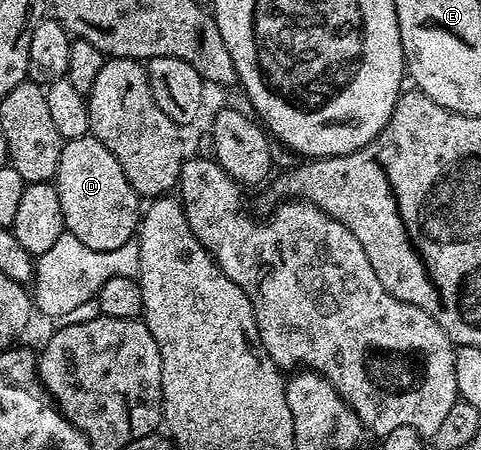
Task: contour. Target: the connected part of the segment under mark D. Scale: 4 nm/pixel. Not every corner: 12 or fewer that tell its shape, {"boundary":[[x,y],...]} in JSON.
{"boundary":[[93,136],[63,145],[64,224],[96,250],[140,225],[120,160]]}

